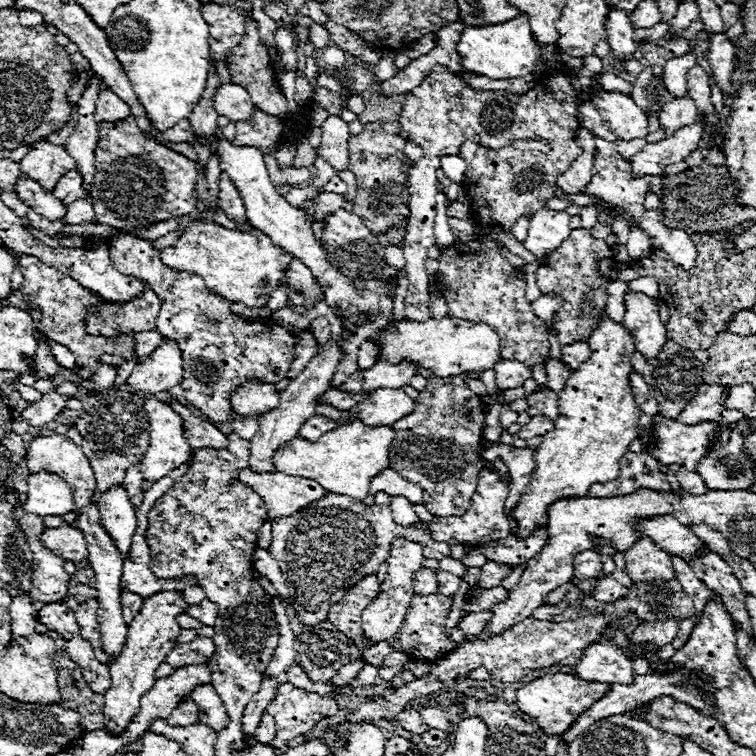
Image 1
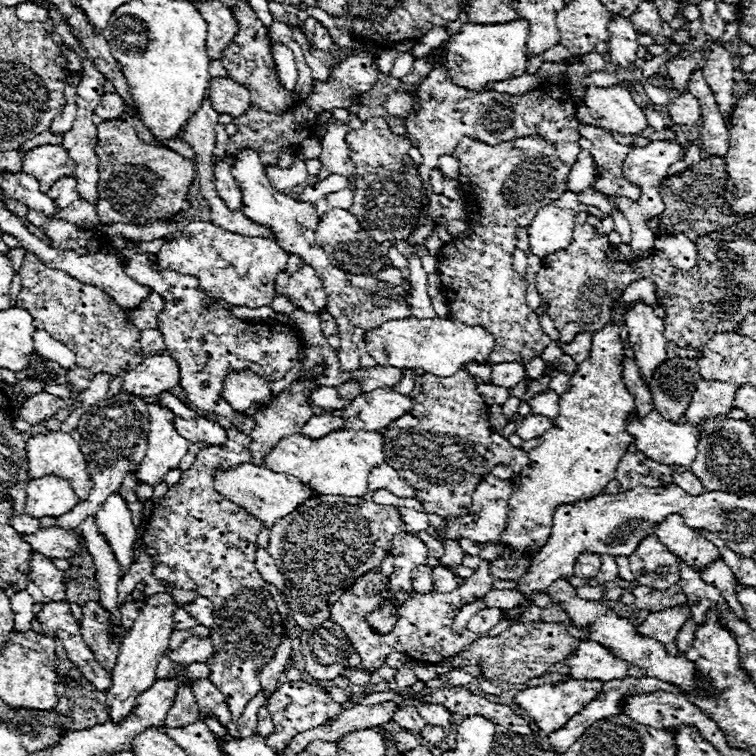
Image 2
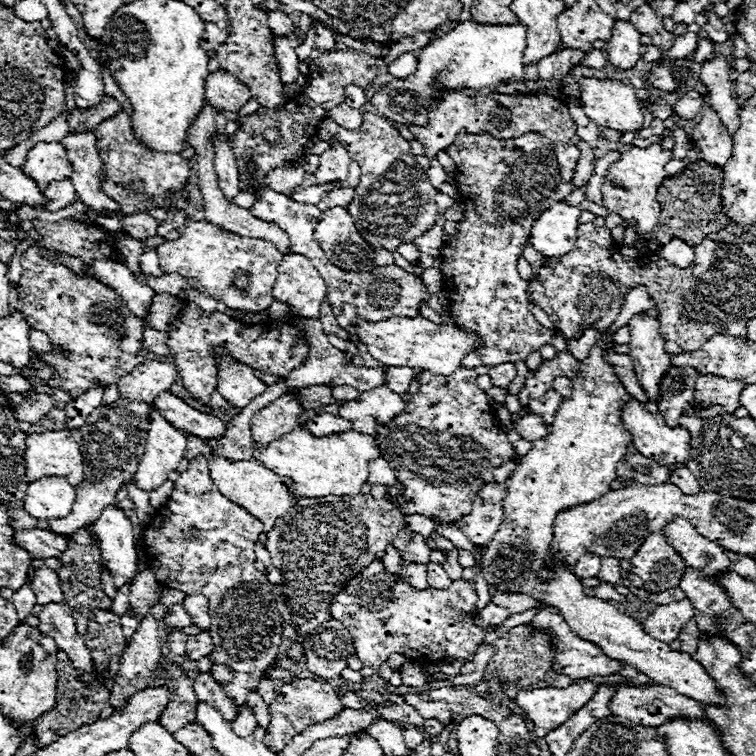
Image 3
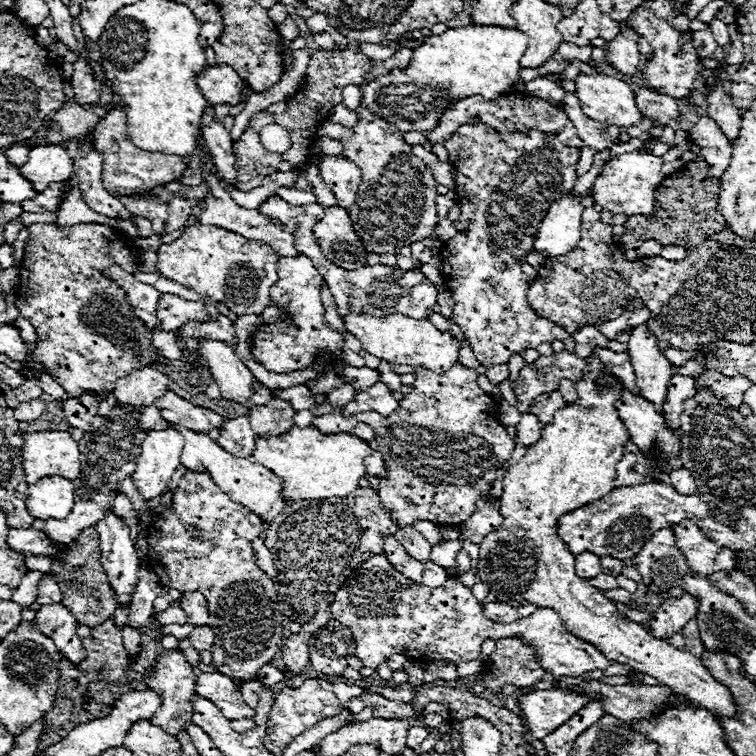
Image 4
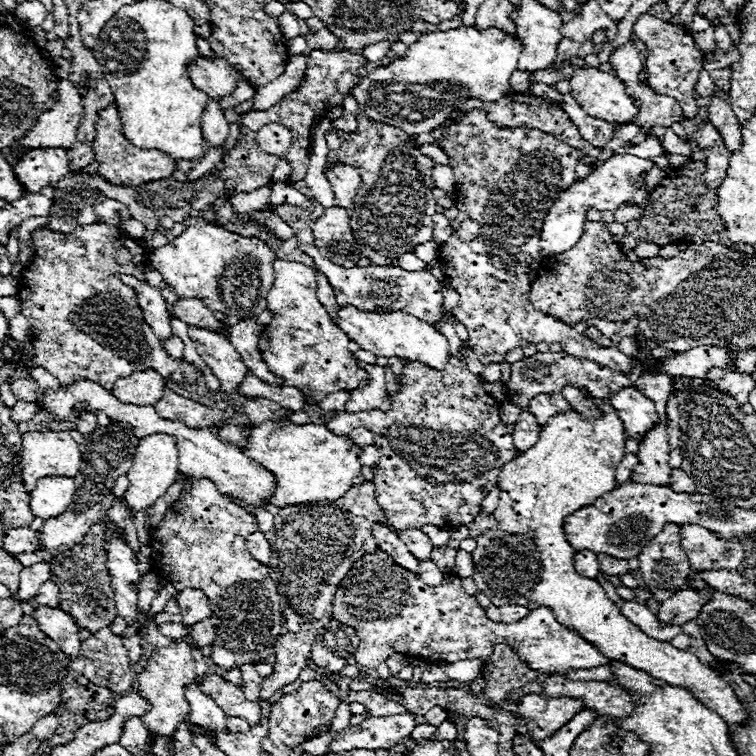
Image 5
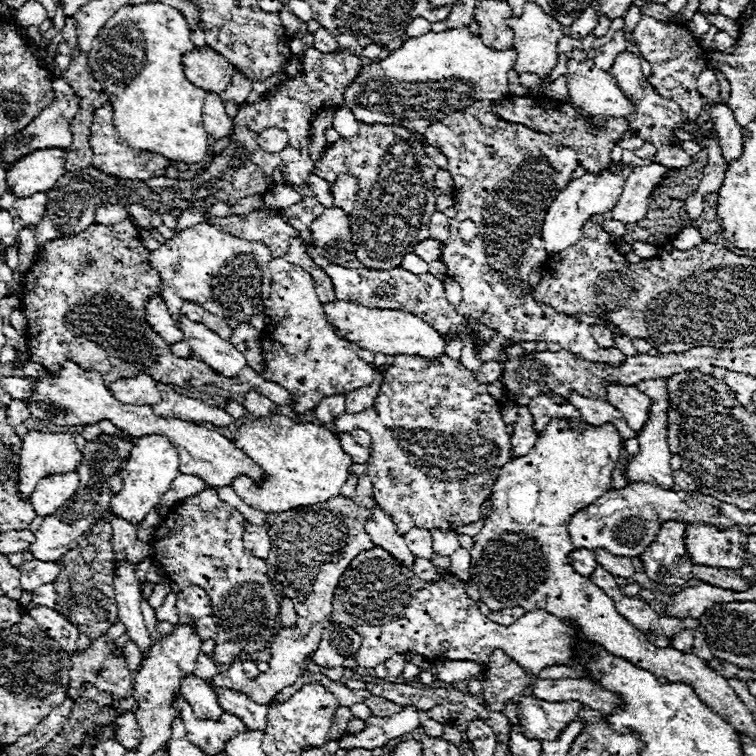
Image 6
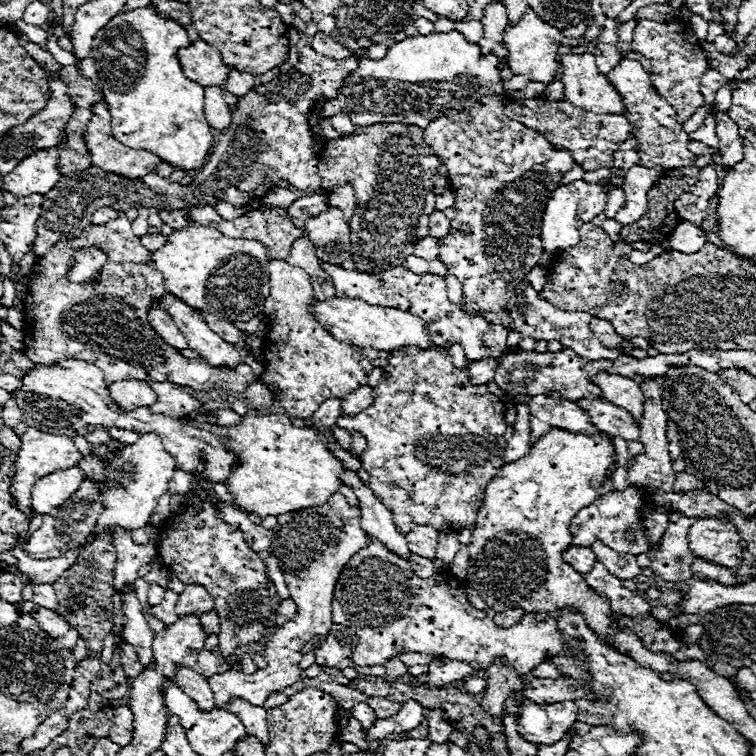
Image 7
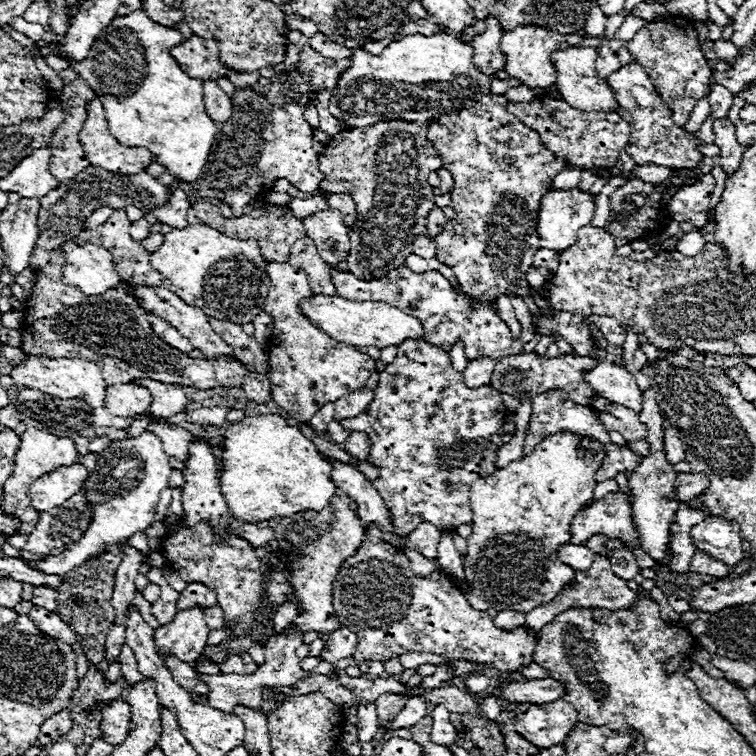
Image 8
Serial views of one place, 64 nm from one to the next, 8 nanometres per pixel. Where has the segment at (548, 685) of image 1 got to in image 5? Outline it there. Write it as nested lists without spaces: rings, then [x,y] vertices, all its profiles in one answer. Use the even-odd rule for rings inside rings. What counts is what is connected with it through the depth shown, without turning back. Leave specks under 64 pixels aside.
[[[526,694],[518,702],[518,714],[526,720],[528,734],[536,742],[552,736],[582,708],[584,708],[582,700],[568,696],[554,698],[546,694]]]

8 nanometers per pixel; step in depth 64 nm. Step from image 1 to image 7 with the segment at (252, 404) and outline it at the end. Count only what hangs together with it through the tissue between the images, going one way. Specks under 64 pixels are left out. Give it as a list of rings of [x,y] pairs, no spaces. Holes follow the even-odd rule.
[[[166,294],[156,302],[168,310],[172,320],[176,320],[176,326],[180,328],[180,332],[184,332],[188,346],[202,360],[208,360],[208,364],[220,364],[230,370],[242,364],[242,356],[238,354],[234,344],[224,342],[216,332],[212,332],[208,324],[198,314],[194,314],[192,308],[184,304],[180,298]]]

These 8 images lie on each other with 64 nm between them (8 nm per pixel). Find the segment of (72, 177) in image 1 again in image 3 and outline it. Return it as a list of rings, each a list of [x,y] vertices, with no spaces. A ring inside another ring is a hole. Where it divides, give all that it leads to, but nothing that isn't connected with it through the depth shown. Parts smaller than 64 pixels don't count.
[[[66,178],[66,180],[56,180],[52,182],[46,190],[44,190],[44,198],[48,200],[48,210],[54,212],[54,210],[62,210],[66,208],[68,204],[72,204],[78,196],[76,196],[76,190],[72,186],[72,180]]]

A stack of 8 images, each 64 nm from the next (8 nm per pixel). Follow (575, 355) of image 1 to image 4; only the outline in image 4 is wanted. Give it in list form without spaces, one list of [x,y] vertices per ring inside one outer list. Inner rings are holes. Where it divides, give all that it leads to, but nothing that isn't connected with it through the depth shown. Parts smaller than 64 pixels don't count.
[[[588,326],[574,334],[574,342],[576,342],[574,354],[580,358],[588,358],[592,354],[592,348],[606,348],[610,340],[604,338],[594,326]]]

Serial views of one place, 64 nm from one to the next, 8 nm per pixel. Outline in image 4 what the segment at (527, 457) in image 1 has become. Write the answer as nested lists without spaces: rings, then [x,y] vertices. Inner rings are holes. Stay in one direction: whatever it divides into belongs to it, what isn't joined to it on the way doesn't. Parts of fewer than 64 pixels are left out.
[[[456,364],[452,372],[444,376],[428,372],[426,368],[416,368],[416,382],[414,390],[400,400],[400,408],[384,418],[376,412],[366,412],[364,416],[340,416],[340,414],[324,414],[312,420],[314,428],[320,428],[322,434],[340,434],[348,432],[356,426],[356,422],[366,422],[374,428],[376,440],[382,442],[382,452],[386,454],[384,462],[388,468],[388,478],[380,480],[378,496],[386,508],[392,510],[392,518],[400,526],[410,526],[416,518],[432,520],[434,524],[460,524],[468,520],[474,512],[474,502],[482,492],[492,488],[496,476],[482,476],[494,474],[512,454],[514,440],[506,434],[506,428],[494,418],[496,416],[496,402],[490,394],[486,394],[476,378],[478,374],[462,364]]]

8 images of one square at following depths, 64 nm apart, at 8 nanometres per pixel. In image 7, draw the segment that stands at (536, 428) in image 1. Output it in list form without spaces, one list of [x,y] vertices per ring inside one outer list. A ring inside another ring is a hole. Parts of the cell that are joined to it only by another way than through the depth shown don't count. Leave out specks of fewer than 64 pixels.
[[[528,404],[516,406],[516,422],[514,434],[508,440],[508,448],[504,450],[504,462],[514,462],[528,454],[530,450],[530,408]]]

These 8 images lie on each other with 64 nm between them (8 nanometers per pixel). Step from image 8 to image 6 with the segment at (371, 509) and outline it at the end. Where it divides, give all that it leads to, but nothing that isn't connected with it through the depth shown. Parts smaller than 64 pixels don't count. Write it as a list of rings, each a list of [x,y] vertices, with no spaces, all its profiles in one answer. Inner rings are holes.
[[[376,506],[372,510],[372,516],[366,524],[366,532],[370,534],[370,538],[376,546],[380,546],[386,552],[390,552],[392,556],[396,556],[396,560],[400,560],[400,564],[406,564],[408,568],[414,564],[414,556],[408,550],[408,546],[404,544],[402,534],[396,532],[390,516],[380,506]]]

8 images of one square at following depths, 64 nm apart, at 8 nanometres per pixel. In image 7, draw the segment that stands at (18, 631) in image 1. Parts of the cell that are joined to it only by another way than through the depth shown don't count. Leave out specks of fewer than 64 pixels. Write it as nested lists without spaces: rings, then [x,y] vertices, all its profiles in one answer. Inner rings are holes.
[[[14,548],[12,554],[18,558],[18,564],[20,564],[18,568],[22,572],[22,576],[20,576],[22,582],[32,584],[32,586],[48,584],[48,582],[56,580],[76,560],[76,548],[68,550],[60,558],[52,558],[52,560],[34,560],[34,558],[26,556],[26,552],[22,548]]]

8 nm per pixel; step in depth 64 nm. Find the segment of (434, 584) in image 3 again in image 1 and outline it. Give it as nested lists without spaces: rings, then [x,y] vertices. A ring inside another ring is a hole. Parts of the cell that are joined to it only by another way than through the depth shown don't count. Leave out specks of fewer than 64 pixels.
[[[440,570],[440,594],[442,596],[454,596],[460,588],[460,578],[456,574],[448,574]]]

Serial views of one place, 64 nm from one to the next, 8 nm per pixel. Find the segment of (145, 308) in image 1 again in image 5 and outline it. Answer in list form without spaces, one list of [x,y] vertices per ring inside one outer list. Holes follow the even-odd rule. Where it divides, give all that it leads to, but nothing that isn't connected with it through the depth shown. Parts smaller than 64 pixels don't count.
[[[180,298],[172,308],[168,308],[168,318],[178,318],[190,326],[200,328],[220,328],[220,320],[216,320],[198,298]]]

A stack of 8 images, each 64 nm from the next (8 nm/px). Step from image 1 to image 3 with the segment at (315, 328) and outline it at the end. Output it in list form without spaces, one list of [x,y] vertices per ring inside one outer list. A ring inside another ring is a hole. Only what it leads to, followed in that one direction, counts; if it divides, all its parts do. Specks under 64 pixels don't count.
[[[324,300],[324,308],[322,308],[322,312],[320,312],[320,322],[324,324],[324,332],[326,332],[326,334],[336,334],[338,338],[348,340],[348,332],[344,332],[344,330],[338,326],[336,316],[332,314],[332,306],[330,306],[328,300]]]

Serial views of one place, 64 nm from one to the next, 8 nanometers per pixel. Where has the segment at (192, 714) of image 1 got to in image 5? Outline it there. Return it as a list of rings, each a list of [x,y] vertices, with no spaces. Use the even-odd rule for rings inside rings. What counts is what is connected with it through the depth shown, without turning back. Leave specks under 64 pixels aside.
[[[180,638],[170,646],[162,646],[152,652],[152,658],[146,662],[144,672],[138,676],[138,692],[152,702],[152,712],[148,712],[148,716],[142,718],[144,724],[152,728],[152,732],[160,736],[174,736],[178,726],[190,718],[190,704],[186,702],[184,690],[194,680],[196,674],[188,638]]]

